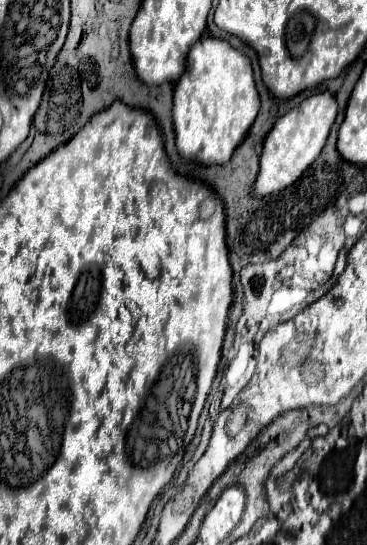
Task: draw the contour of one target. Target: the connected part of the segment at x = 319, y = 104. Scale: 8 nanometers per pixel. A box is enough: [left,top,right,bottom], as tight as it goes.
[251,93,337,199]

